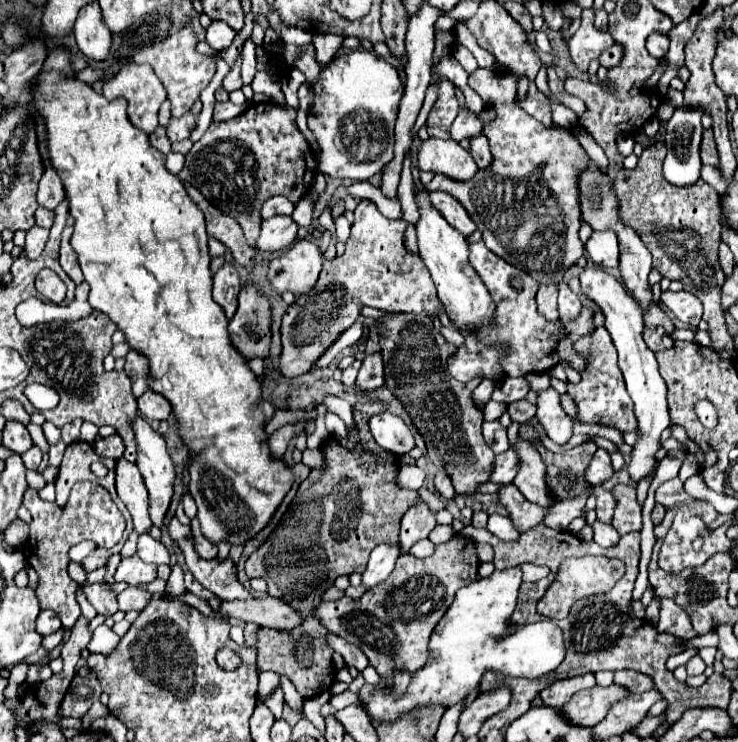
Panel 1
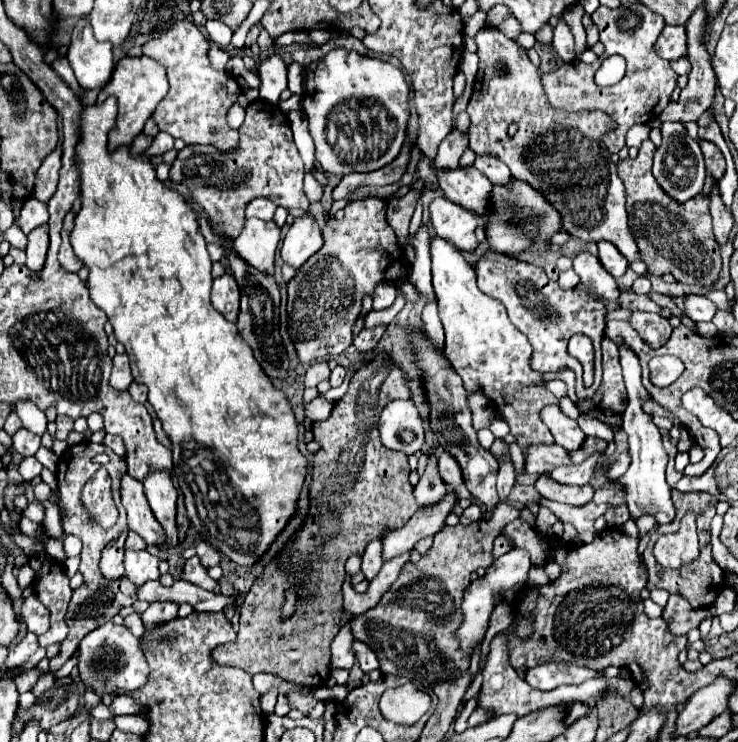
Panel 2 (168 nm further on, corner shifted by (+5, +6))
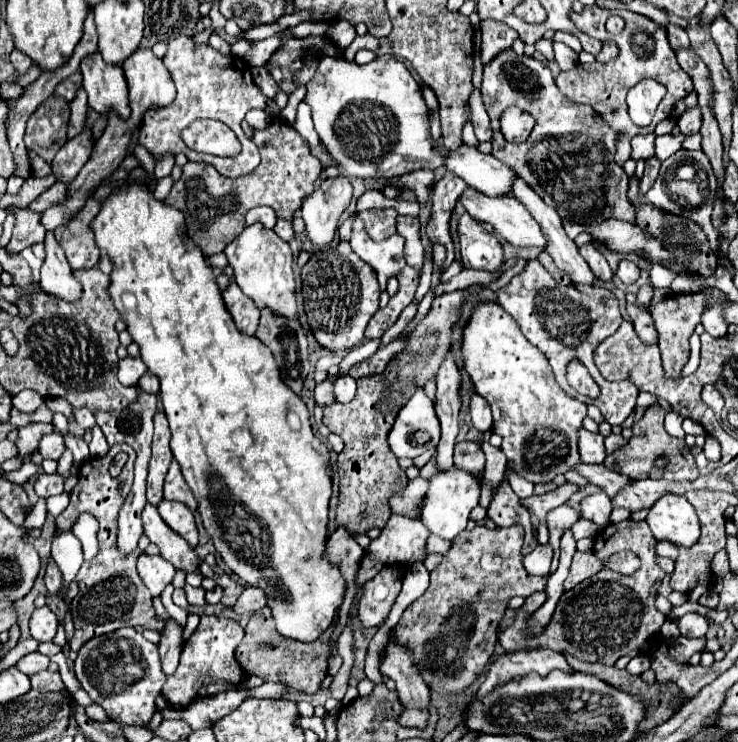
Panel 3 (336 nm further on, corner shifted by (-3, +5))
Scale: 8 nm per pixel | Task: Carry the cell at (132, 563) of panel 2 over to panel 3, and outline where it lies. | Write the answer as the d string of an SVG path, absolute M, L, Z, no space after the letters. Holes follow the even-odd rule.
M140 553L140 557L138 557L138 575L144 581L144 585L150 589L152 597L158 597L164 591L164 587L172 581L174 573L176 573L174 565L170 565L160 555L152 557L152 555Z

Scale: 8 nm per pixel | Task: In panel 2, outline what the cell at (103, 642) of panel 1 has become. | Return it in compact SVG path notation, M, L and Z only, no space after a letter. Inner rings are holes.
M112 622L104 624L84 636L78 644L78 676L82 684L86 688L92 688L92 692L100 700L104 696L124 696L142 688L148 682L148 674L150 668L140 648L140 640L132 636L126 626L118 626Z

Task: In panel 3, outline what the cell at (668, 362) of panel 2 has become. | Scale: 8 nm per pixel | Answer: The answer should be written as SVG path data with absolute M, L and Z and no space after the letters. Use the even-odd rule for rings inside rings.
M704 289L700 293L688 293L688 295L682 295L682 293L674 293L670 297L666 297L662 303L658 303L650 313L654 317L654 325L658 329L658 335L660 335L660 353L662 353L662 367L664 367L664 374L669 379L680 379L680 373L682 373L682 367L686 365L688 357L690 357L690 345L688 345L688 339L690 339L690 331L700 323L702 319L702 313L710 307L710 305L718 305L722 303L722 293L720 289Z

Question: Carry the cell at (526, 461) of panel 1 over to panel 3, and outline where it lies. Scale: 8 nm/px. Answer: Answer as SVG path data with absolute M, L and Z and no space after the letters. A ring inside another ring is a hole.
M598 491L592 495L586 495L580 501L580 513L584 519L590 519L602 527L608 525L608 517L610 517L612 505L610 505L610 497L606 497L606 493Z

